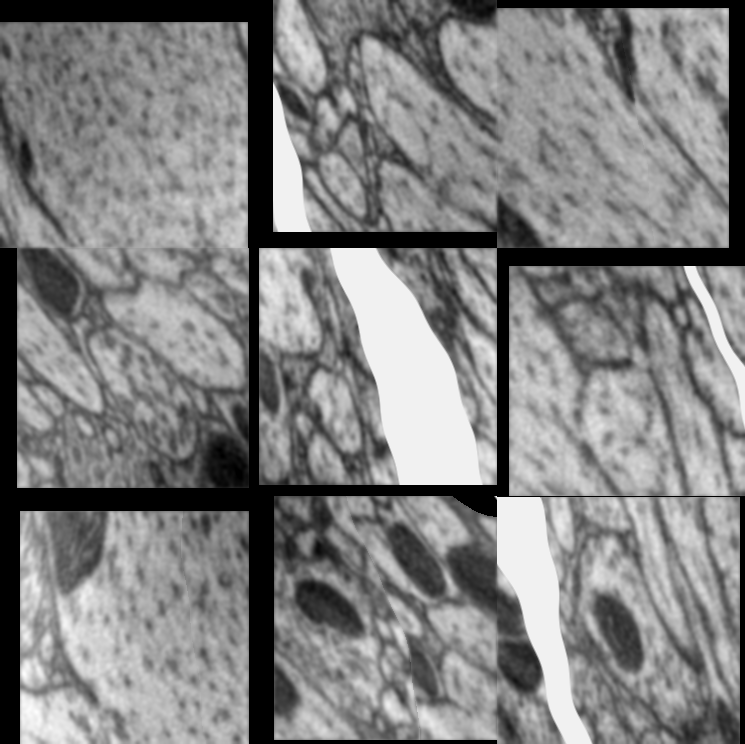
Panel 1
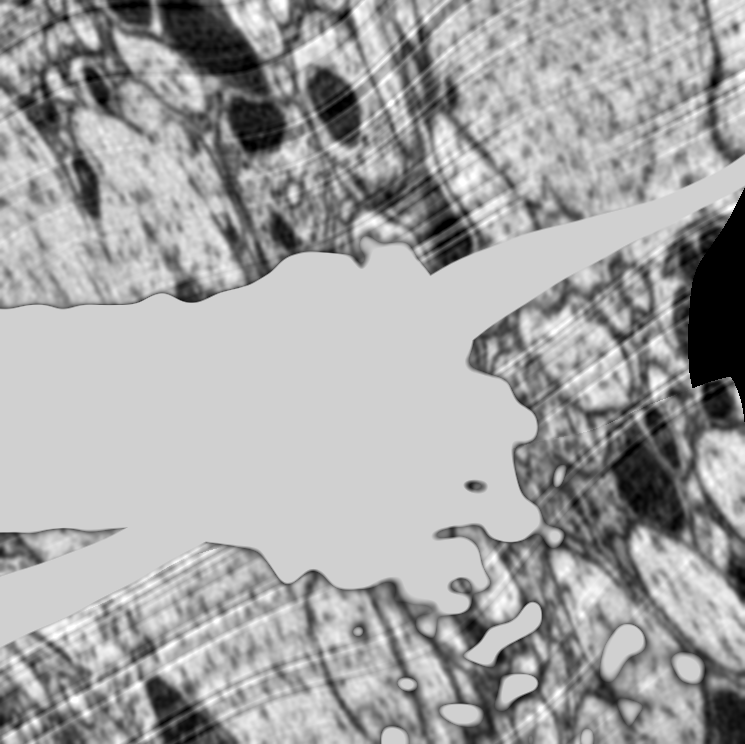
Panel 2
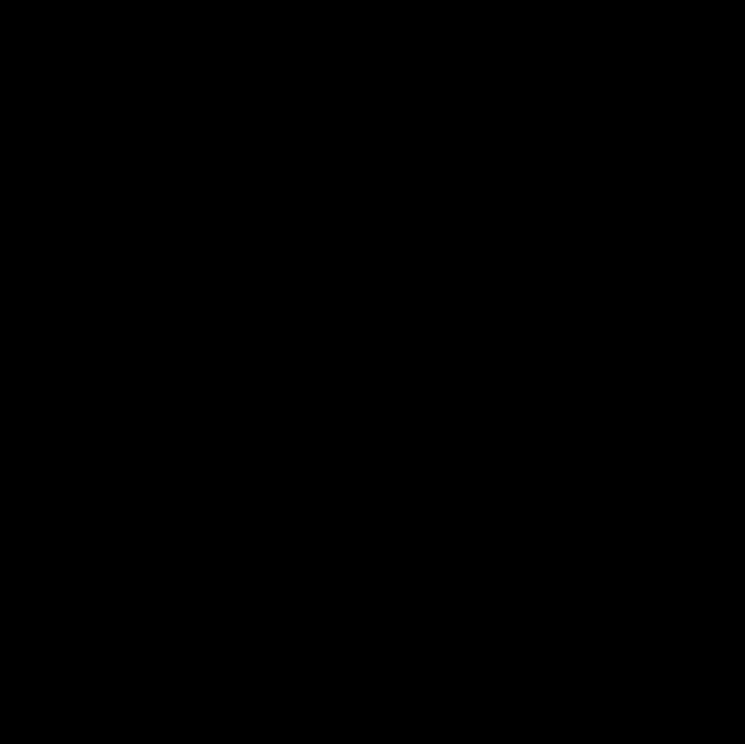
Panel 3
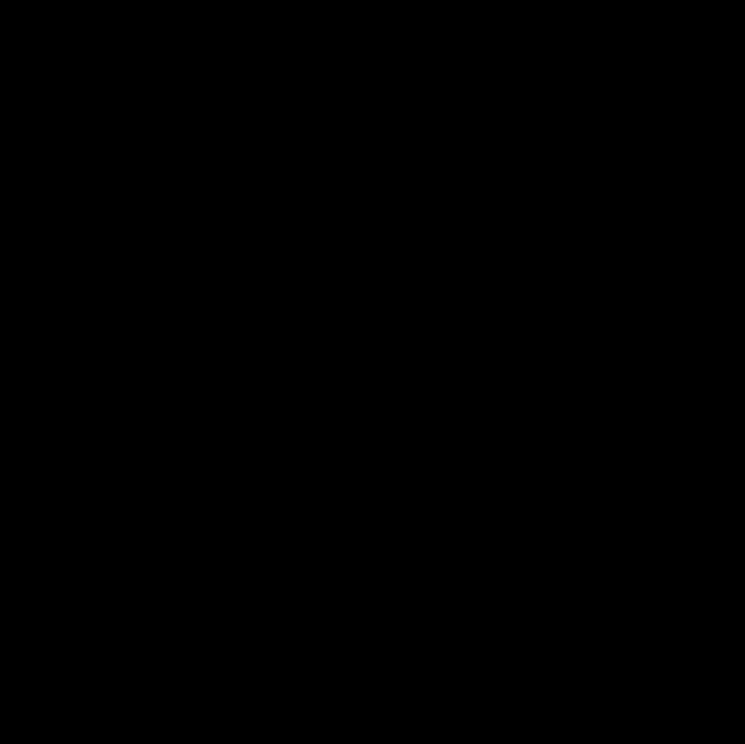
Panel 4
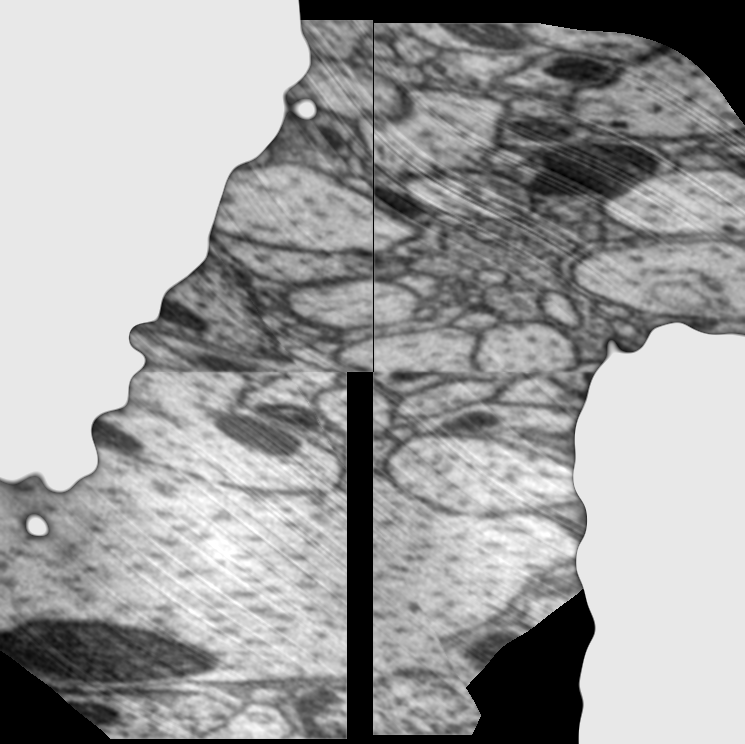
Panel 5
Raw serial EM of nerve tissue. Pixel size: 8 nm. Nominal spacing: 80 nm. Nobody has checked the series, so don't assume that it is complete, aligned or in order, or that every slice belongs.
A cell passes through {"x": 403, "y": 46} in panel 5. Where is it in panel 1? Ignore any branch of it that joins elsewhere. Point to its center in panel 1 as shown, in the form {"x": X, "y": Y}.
{"x": 230, "y": 275}

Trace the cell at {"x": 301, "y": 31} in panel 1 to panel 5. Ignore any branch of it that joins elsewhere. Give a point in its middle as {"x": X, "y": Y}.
{"x": 519, "y": 350}

